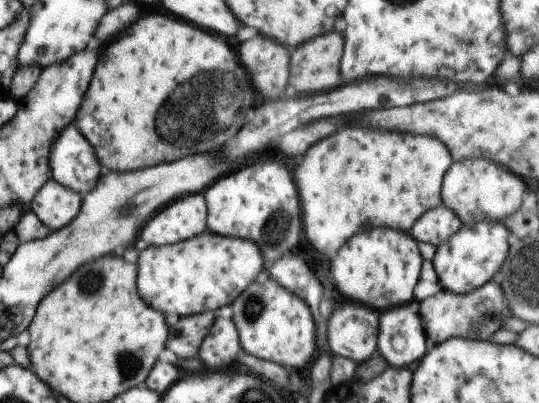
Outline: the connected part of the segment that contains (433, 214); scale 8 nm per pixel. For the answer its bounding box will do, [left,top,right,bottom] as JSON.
[410,205,462,247]

